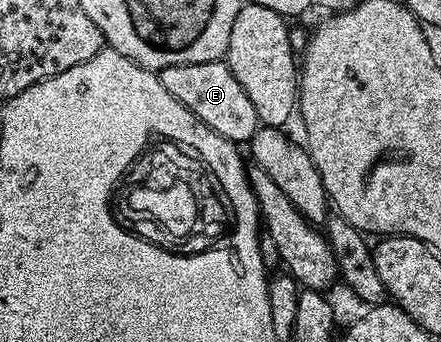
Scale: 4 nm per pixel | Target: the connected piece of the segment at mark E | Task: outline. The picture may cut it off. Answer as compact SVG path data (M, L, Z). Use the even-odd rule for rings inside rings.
M224 60L166 66L159 69L158 75L164 89L173 98L178 98L178 102L182 102L182 106L186 106L186 110L193 112L203 124L210 126L215 137L221 136L237 146L244 146L251 141L256 129L261 127L249 95Z

